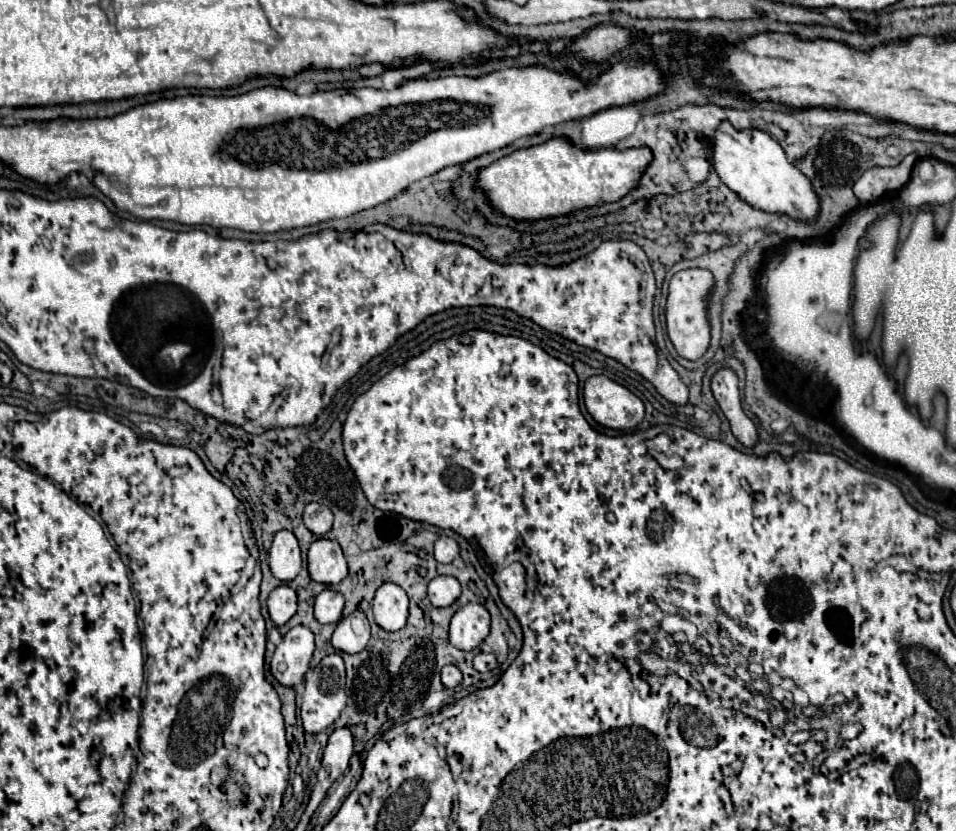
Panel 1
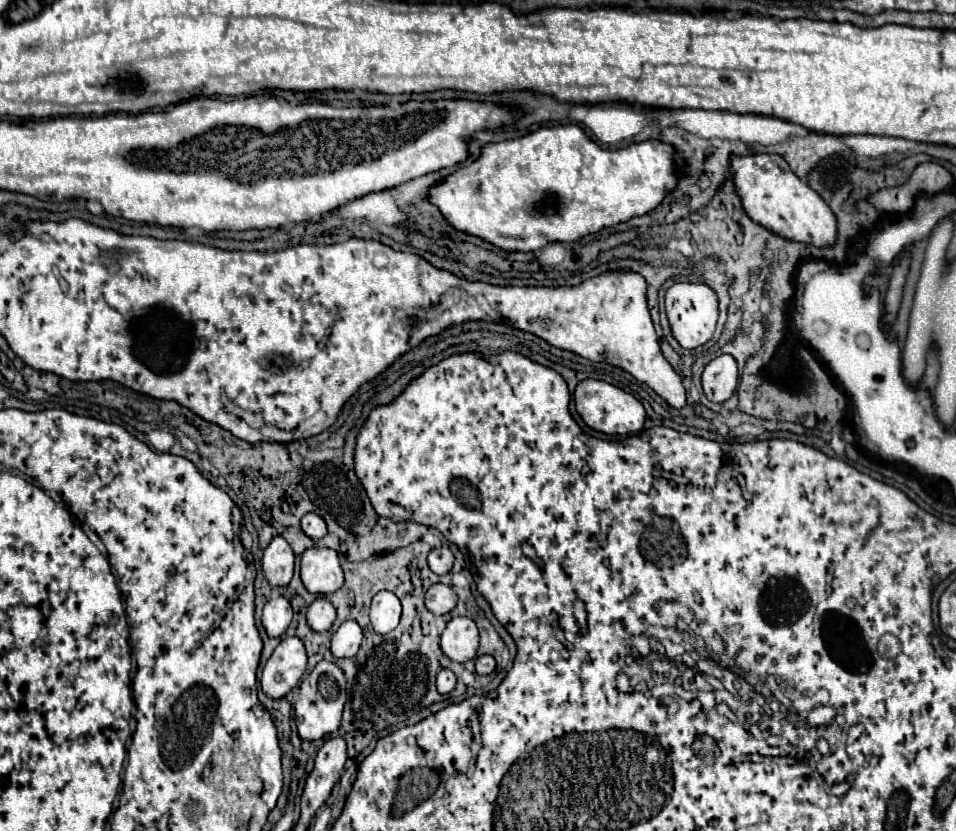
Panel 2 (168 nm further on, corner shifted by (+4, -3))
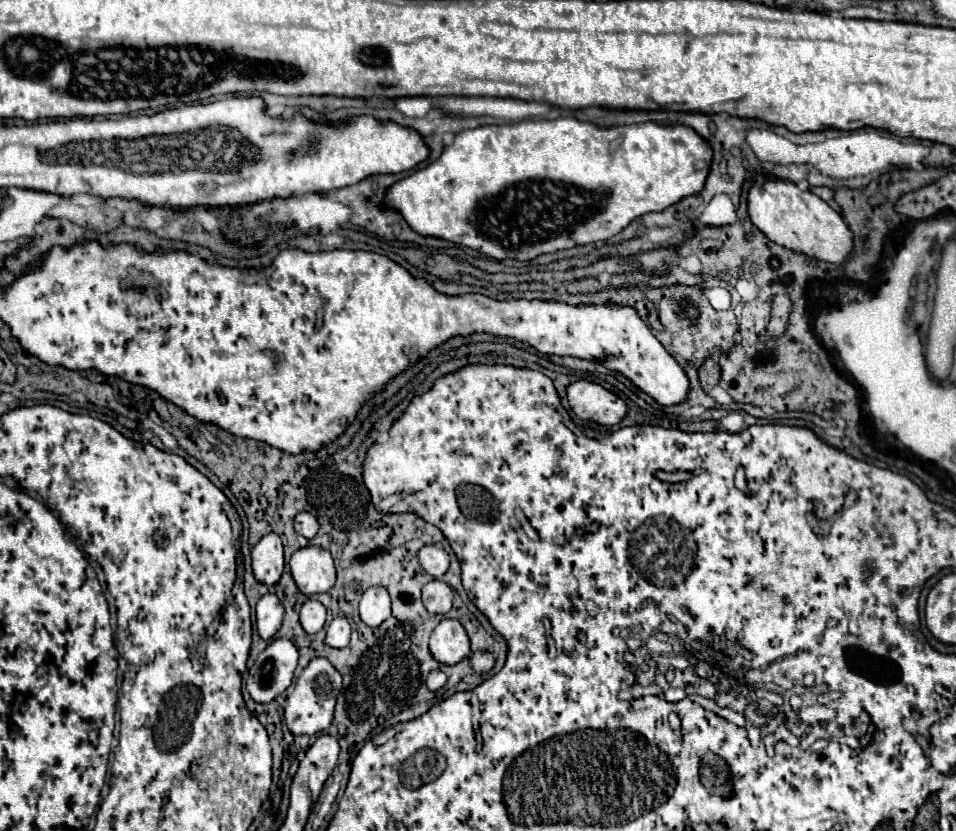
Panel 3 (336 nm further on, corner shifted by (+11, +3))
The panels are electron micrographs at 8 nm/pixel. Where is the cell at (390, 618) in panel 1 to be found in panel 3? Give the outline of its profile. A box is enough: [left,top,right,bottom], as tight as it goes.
[360,587,390,627]

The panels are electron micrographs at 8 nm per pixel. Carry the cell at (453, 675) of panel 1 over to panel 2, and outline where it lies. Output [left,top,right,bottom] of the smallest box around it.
[437,669,457,695]

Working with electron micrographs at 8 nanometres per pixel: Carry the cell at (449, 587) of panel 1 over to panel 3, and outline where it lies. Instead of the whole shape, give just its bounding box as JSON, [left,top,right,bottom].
[422,581,452,613]

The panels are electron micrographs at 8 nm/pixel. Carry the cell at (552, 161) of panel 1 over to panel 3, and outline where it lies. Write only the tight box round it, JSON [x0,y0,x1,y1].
[384,117,712,261]

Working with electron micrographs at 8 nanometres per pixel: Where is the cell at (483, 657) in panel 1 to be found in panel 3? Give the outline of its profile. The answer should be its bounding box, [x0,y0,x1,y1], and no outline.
[470,651,494,673]

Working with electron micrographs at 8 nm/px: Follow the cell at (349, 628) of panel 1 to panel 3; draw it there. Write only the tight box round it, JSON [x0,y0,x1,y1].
[326,617,350,647]

